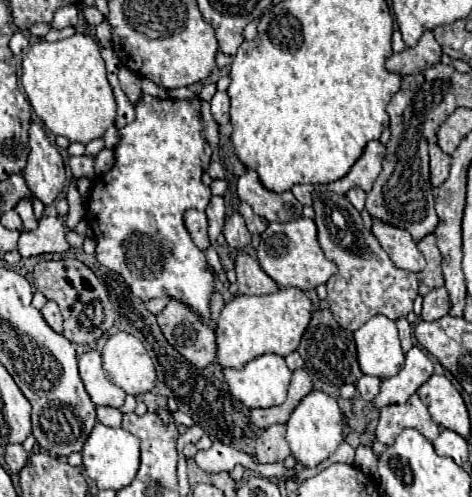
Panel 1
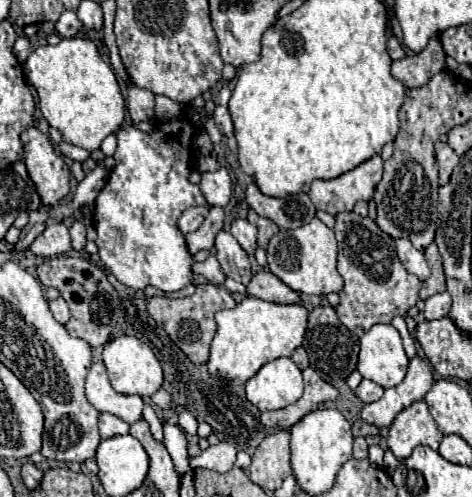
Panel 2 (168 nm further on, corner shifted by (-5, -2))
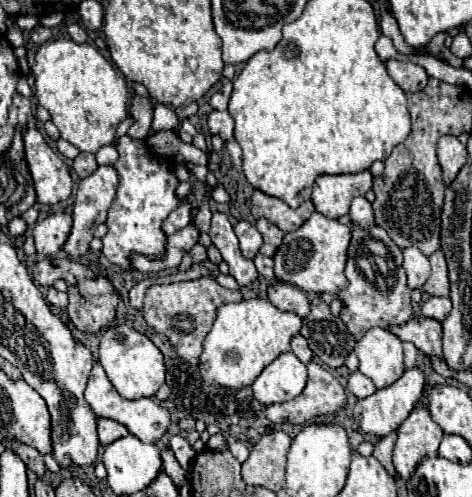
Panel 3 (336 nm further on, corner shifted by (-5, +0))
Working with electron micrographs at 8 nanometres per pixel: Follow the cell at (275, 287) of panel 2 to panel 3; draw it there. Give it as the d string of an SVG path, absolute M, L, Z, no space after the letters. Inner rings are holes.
M270 281L268 283L268 299L274 303L280 311L292 311L300 317L306 317L310 313L310 301L304 295L302 289L284 283L284 281Z

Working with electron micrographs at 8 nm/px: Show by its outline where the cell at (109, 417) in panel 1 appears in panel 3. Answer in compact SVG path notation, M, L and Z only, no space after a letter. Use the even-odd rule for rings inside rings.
M104 417L98 419L98 437L104 447L120 437L126 437L126 435L128 435L128 429L122 423L112 421L112 419L104 419Z

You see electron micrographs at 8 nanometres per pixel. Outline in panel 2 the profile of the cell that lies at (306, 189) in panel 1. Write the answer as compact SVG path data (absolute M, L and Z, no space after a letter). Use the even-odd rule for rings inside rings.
M376 155L336 179L316 179L308 193L314 207L336 215L352 211L358 201L370 201L378 181L382 179L382 165L380 155Z

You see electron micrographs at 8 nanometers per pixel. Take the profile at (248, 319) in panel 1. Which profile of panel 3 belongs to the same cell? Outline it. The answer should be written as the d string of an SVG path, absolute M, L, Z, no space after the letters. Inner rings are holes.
M244 299L218 307L212 331L204 339L200 375L206 383L224 389L242 389L254 383L266 365L290 351L290 341L302 329L302 317L276 309L268 299Z

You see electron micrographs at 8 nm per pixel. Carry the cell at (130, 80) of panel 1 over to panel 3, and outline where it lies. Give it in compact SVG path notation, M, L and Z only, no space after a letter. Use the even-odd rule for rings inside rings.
M134 97L130 105L130 117L134 117L134 123L128 129L128 135L134 139L146 139L146 133L152 125L152 103L148 97Z

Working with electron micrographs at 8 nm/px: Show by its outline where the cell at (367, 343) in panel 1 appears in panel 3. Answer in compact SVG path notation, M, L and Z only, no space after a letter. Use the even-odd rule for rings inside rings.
M368 329L354 351L360 359L360 373L372 379L378 389L392 385L406 371L402 363L402 341L388 329Z

